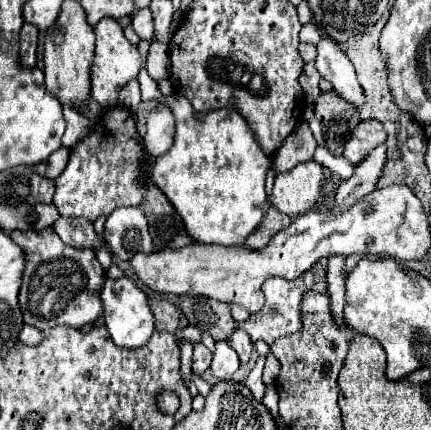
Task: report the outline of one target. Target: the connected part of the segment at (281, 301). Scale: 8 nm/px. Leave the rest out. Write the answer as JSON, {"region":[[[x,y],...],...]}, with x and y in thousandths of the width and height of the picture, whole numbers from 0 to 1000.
{"region":[[[731,612],[731,621],[722,621],[722,630],[703,635],[703,644],[680,649],[680,653],[643,649],[643,644],[624,649],[615,663],[608,663],[608,677],[615,681],[610,719],[587,728],[587,733],[578,733],[578,742],[555,751],[555,760],[568,765],[587,793],[610,788],[619,802],[633,802],[633,793],[657,784],[657,779],[675,779],[675,774],[694,770],[698,765],[698,747],[694,747],[694,733],[698,733],[698,686],[712,672],[726,672],[726,677],[740,677],[740,681],[759,677],[759,630],[754,630],[749,616]]]}

